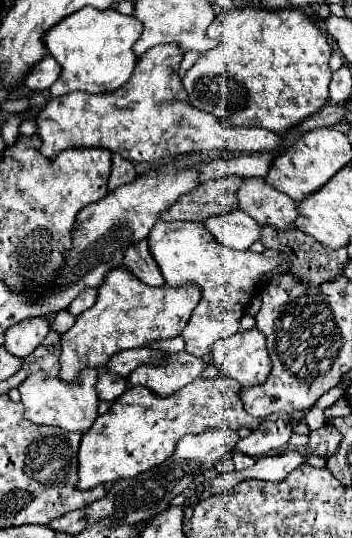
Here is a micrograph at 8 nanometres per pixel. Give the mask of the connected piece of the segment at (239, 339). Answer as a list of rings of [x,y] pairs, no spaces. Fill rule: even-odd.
[[[257,329],[239,331],[219,339],[211,351],[213,363],[221,375],[241,383],[241,387],[265,383],[271,371],[271,359],[265,347],[265,335]]]

